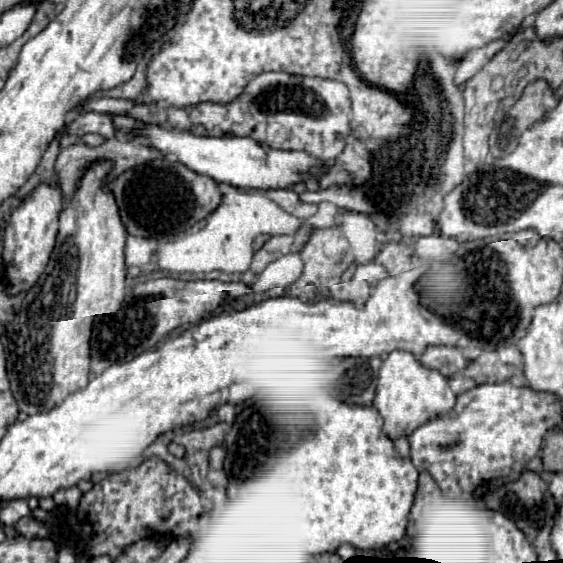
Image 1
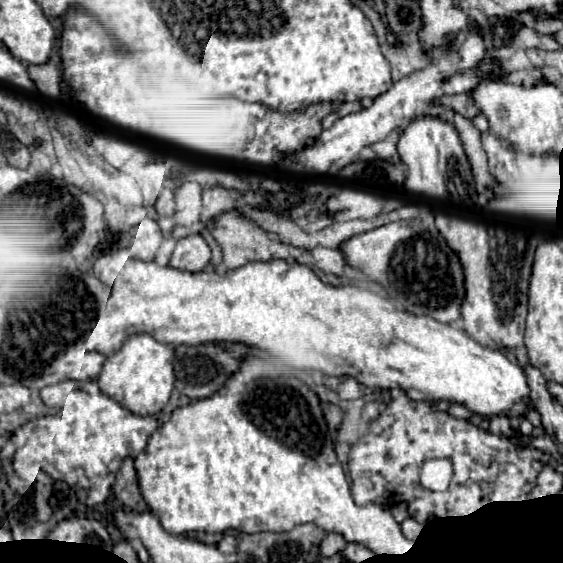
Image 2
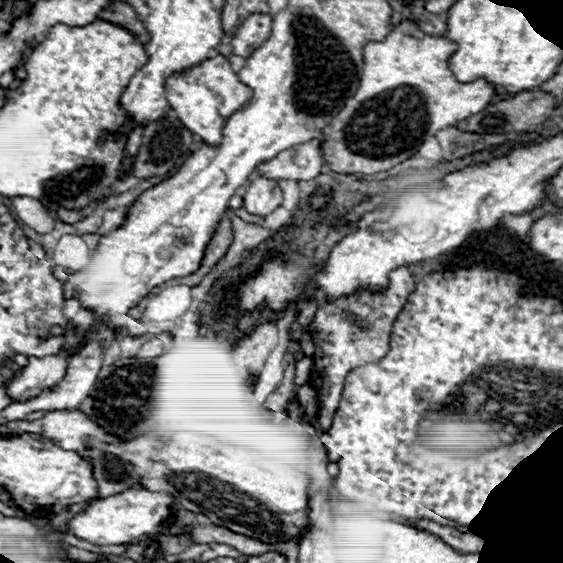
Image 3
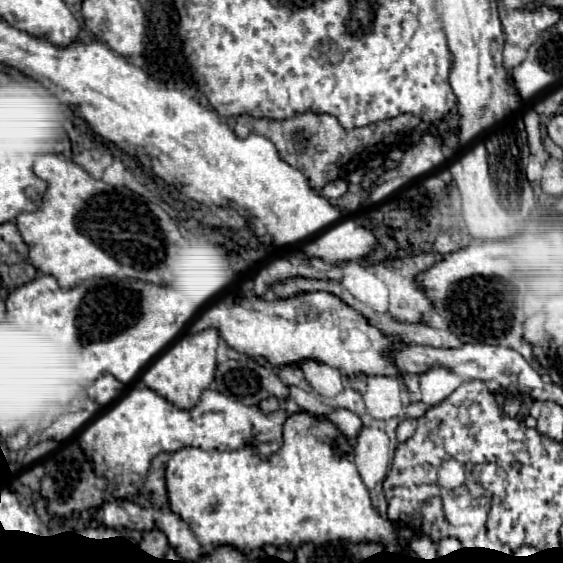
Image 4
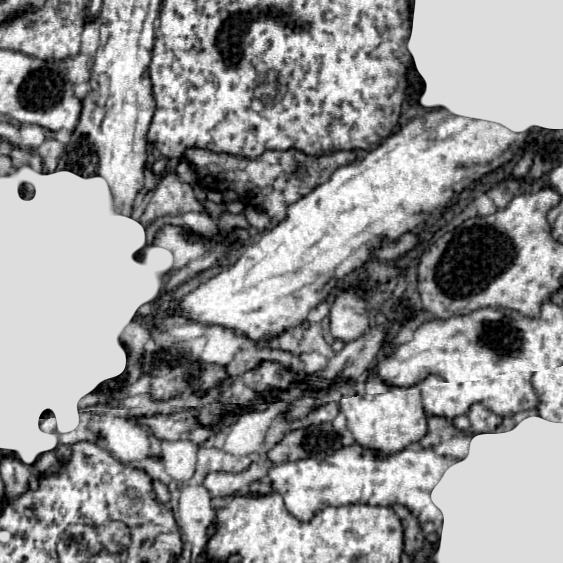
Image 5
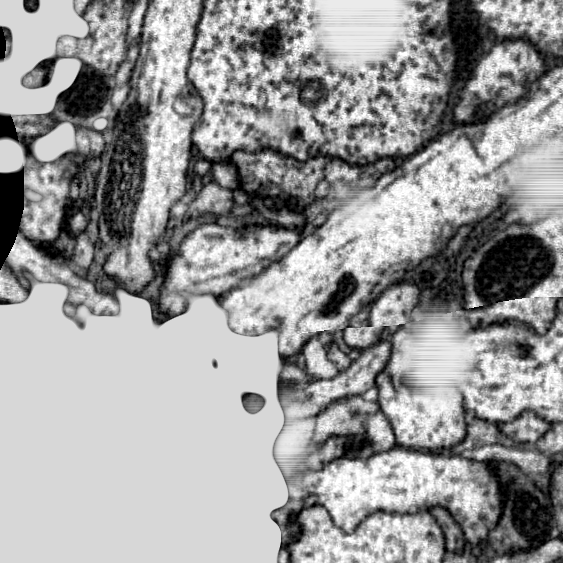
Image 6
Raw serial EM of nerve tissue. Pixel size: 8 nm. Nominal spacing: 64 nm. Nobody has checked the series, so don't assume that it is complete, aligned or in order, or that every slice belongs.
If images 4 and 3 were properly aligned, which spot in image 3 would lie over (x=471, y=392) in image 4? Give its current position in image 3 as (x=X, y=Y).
(x=59, y=349)

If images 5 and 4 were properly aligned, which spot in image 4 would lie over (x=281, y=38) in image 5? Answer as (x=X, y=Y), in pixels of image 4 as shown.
(x=312, y=2)

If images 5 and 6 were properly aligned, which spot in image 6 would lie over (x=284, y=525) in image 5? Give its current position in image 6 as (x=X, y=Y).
(x=326, y=530)

